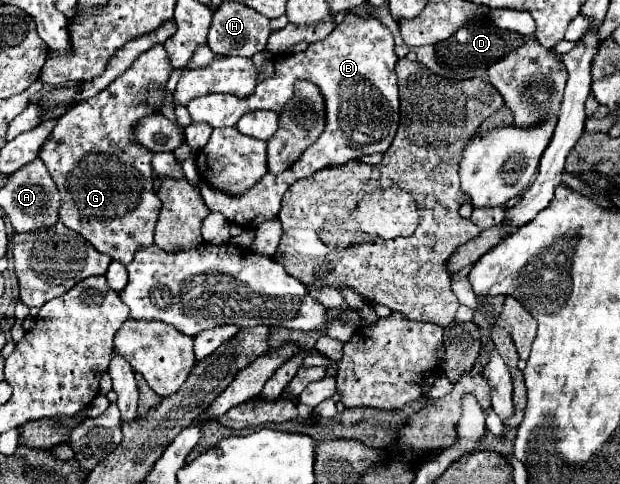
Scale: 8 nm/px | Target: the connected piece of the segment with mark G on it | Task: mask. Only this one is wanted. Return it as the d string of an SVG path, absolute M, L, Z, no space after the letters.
M154 45L106 89L70 107L40 149L40 159L62 195L60 221L80 233L96 251L124 265L138 249L154 243L154 225L160 213L160 199L152 185L154 153L132 141L132 129L140 117L164 107L170 73L168 53L162 45Z

